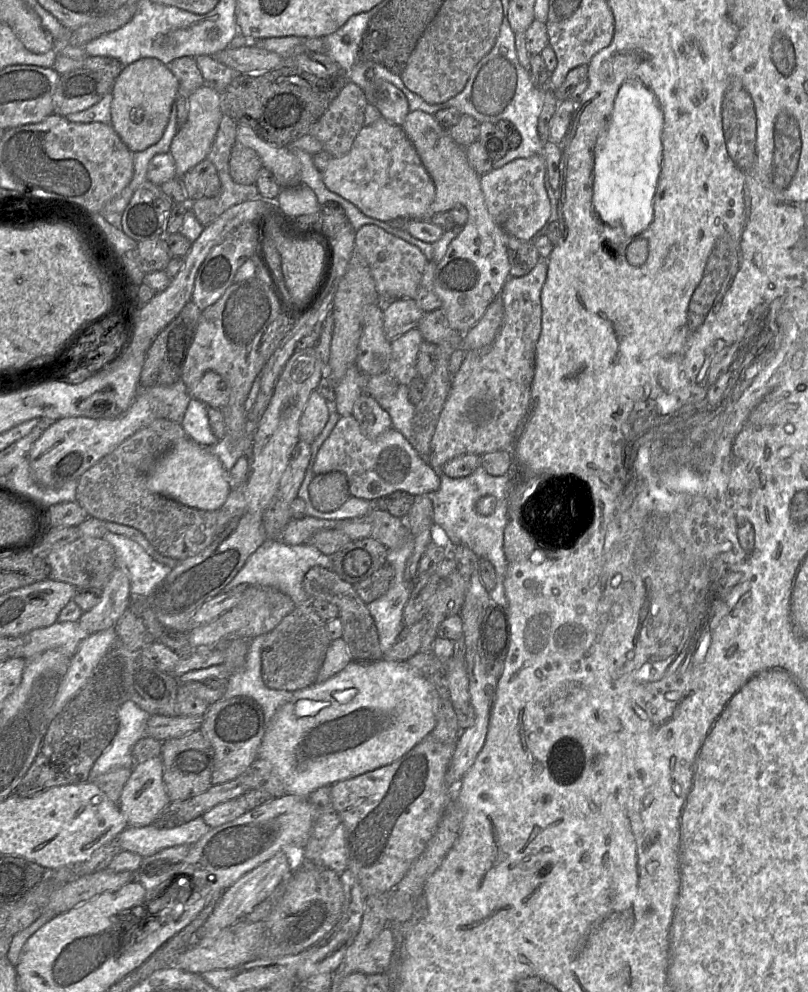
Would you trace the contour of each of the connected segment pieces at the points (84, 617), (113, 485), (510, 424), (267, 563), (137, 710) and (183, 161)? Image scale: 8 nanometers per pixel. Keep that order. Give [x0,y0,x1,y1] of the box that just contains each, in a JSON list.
[[79,567,130,635],[76,418,231,560],[427,258,547,475],[223,538,331,605],[90,700,150,780],[169,84,223,177]]

